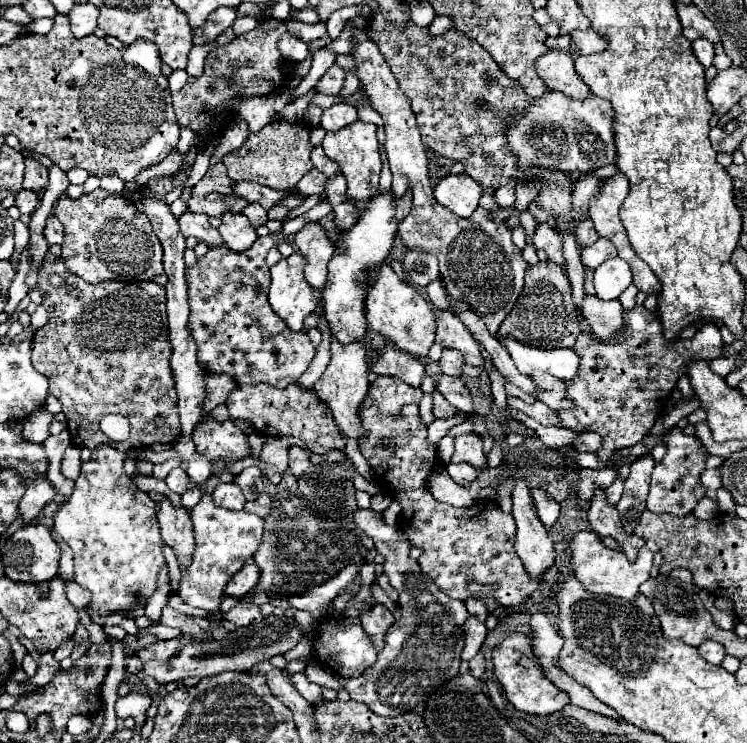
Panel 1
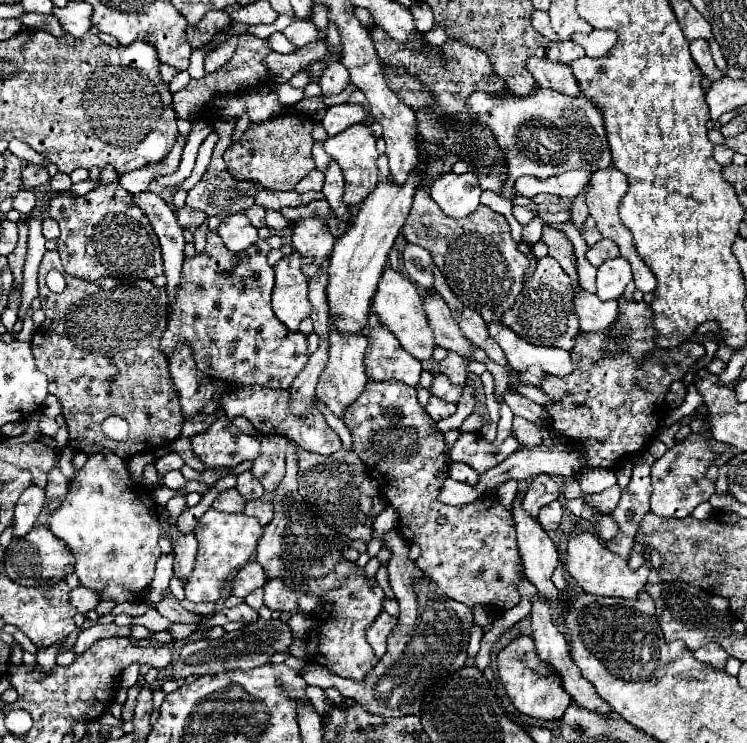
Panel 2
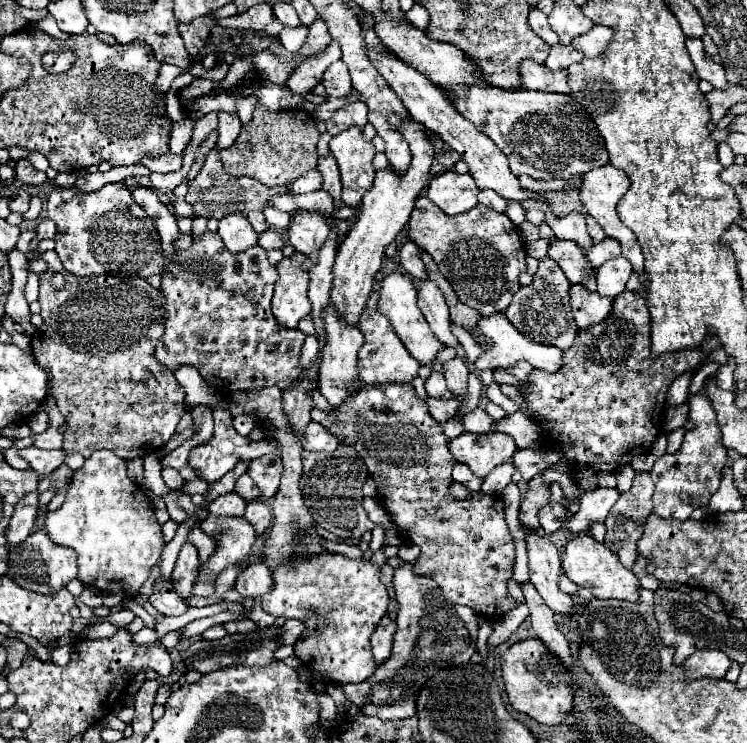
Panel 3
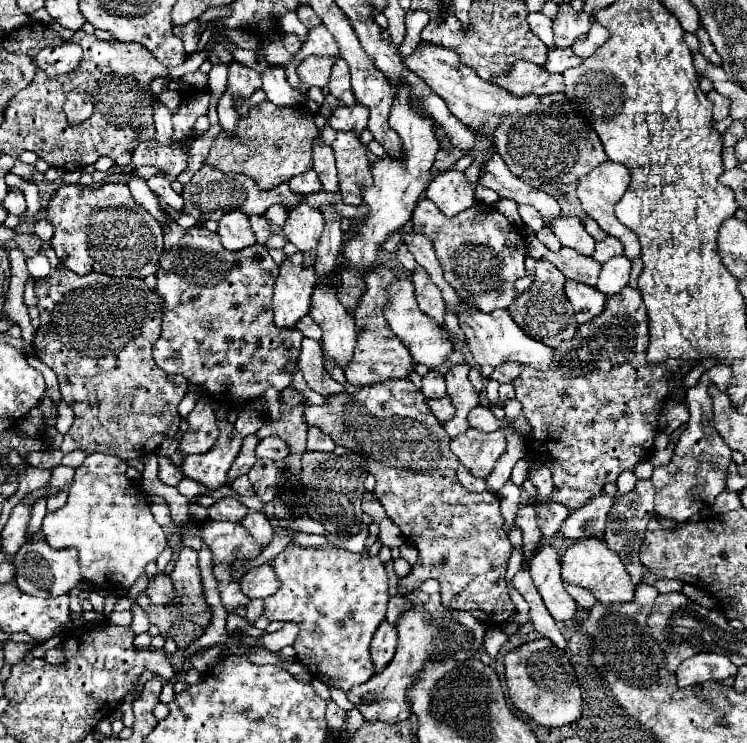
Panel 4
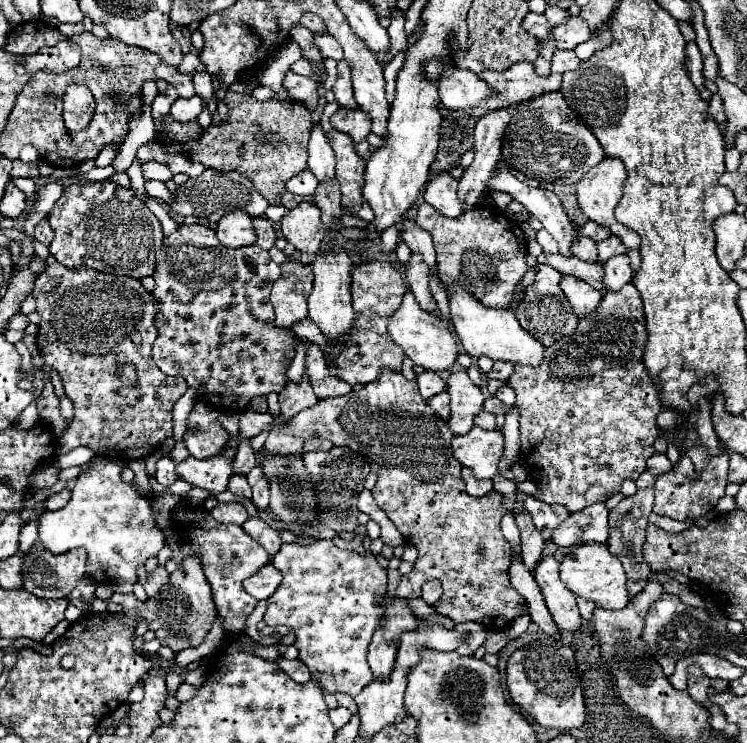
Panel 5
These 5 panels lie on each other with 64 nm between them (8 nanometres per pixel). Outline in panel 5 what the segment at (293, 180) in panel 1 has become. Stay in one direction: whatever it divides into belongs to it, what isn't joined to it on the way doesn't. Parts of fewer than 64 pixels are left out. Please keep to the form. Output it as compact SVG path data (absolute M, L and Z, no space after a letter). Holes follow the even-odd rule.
M228 92L224 102L230 106L228 122L210 126L208 130L202 130L196 120L180 124L172 120L172 116L168 116L162 144L168 148L168 152L180 152L192 162L204 164L206 168L222 172L236 170L252 180L252 184L264 198L274 200L274 196L284 190L284 184L292 176L306 170L308 138L314 126L310 120L310 110L294 100L258 102L250 94L236 92Z

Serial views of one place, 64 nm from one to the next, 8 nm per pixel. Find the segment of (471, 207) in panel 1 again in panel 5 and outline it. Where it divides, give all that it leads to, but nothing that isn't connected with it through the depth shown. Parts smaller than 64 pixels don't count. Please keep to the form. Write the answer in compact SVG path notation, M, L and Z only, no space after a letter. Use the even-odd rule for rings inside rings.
M442 172L428 182L424 190L424 200L446 218L460 216L464 208L464 202L460 202L458 196L458 180L450 172Z

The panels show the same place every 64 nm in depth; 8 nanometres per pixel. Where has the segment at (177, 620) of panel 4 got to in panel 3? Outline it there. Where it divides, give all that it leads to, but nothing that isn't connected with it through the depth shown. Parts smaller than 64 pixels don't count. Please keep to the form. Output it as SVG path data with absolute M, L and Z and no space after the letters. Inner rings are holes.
M184 542L172 572L172 582L176 592L182 598L190 598L192 596L192 584L196 580L196 572L198 572L200 560L198 560L198 548L192 542Z

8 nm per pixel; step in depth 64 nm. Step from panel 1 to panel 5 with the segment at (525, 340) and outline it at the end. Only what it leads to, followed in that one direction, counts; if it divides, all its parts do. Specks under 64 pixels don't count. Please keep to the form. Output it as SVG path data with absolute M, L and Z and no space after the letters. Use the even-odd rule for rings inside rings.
M536 264L536 280L526 288L524 298L518 302L514 314L520 326L532 334L538 342L544 346L552 346L562 336L572 336L578 324L578 316L574 314L568 298L560 290L560 278L562 274L546 264Z

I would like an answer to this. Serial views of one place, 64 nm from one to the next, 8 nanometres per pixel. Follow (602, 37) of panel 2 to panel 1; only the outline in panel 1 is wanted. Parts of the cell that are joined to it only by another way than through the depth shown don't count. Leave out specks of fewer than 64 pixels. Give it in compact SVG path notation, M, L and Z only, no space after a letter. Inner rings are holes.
M592 28L588 30L574 30L572 32L572 40L578 46L578 54L596 54L604 50L604 38L600 34L596 34Z

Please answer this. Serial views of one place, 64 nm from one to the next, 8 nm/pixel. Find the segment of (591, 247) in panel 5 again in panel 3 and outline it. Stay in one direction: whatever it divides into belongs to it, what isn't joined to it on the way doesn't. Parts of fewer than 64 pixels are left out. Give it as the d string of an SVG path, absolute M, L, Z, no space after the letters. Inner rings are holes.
M524 200L520 204L525 209L541 208L545 213L545 221L552 226L552 230L558 238L574 240L584 250L588 250L592 246L592 240L590 240L588 230L586 230L586 214L584 212L576 210L576 212L570 212L568 216L564 216L564 218L556 218L544 202Z

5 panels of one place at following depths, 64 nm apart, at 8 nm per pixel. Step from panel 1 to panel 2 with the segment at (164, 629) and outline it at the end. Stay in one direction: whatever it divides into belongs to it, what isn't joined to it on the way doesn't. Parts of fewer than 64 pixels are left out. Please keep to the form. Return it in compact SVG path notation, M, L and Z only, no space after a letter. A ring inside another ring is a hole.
M172 624L166 632L168 632L174 640L184 640L184 638L188 638L194 630L198 630L196 624L192 624L192 626L188 626L188 624Z

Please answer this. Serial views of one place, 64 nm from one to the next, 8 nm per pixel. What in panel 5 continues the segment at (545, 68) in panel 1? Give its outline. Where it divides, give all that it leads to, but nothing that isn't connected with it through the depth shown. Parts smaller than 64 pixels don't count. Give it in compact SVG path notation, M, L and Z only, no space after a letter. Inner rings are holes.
M518 62L506 72L482 72L480 78L498 92L498 98L490 98L482 102L476 110L472 110L474 118L482 118L488 110L498 110L500 106L504 108L508 104L524 102L546 92L556 92L560 90L562 82L562 74L550 74L548 78L540 78L532 62Z

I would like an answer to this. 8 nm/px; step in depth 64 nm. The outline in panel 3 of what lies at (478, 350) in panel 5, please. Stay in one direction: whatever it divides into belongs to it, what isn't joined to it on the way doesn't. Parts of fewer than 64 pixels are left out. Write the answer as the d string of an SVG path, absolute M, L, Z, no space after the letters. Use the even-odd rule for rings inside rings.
M492 314L490 318L480 318L478 324L480 324L480 332L494 342L494 348L492 348L492 350L486 350L486 348L484 348L484 354L474 362L474 370L476 370L476 372L482 372L482 370L486 370L486 368L490 368L490 370L510 368L510 366L514 366L514 364L520 362L520 360L532 364L532 366L538 368L538 370L546 370L546 372L558 372L558 370L562 368L562 364L564 364L564 360L562 360L562 358L564 358L564 352L562 352L560 348L556 348L556 346L544 346L544 344L536 344L536 342L528 340L526 336L522 336L522 334L506 320L504 314Z

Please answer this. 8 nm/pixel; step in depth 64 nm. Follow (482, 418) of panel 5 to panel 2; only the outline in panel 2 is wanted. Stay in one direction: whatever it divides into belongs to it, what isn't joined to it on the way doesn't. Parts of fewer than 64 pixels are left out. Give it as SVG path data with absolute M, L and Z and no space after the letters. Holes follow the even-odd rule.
M470 414L470 416L464 420L460 432L480 432L482 424L484 424L482 416L478 416L478 414ZM514 416L512 434L514 434L514 438L518 438L518 442L522 442L526 448L536 448L536 446L542 444L540 426L536 426L534 422L528 422L528 420L522 418L522 416Z

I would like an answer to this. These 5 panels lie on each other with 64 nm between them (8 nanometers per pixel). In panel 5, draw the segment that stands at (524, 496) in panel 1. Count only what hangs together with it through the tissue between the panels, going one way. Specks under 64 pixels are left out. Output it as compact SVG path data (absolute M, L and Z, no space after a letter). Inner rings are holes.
M542 556L540 562L534 568L536 584L540 586L546 606L562 630L578 630L582 624L582 618L578 614L578 606L574 600L574 594L560 582L558 576L558 562L554 556Z

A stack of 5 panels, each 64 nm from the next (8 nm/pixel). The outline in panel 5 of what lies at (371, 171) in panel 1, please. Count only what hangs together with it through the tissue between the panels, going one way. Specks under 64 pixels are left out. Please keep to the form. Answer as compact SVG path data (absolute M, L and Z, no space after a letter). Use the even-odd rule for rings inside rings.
M334 132L332 150L336 154L336 180L340 182L342 206L354 212L362 206L362 186L364 186L364 158L354 150L352 138L342 132Z

